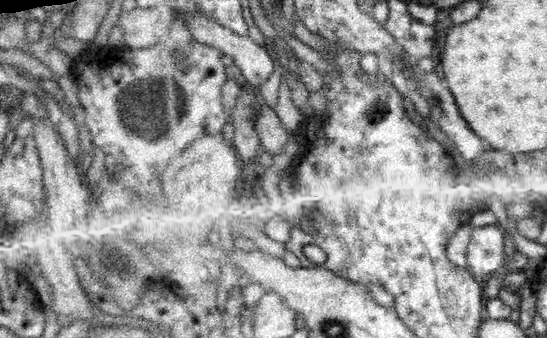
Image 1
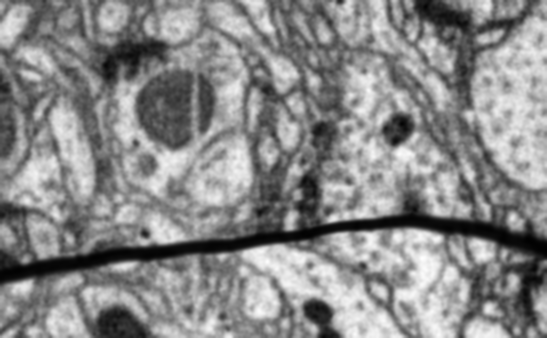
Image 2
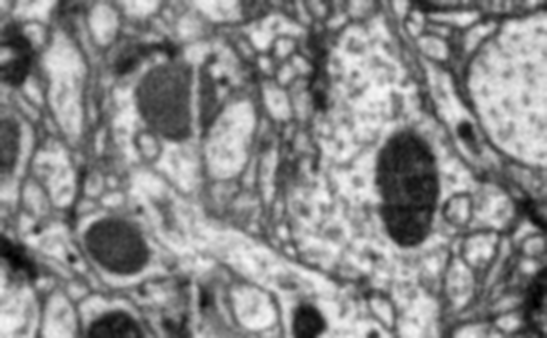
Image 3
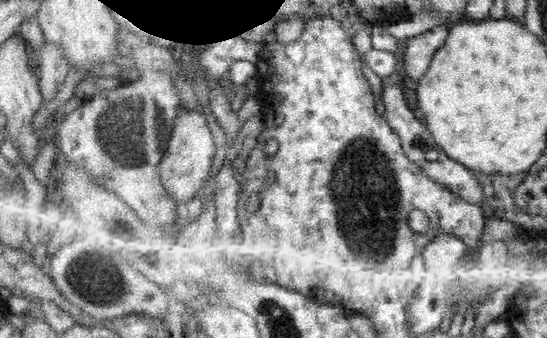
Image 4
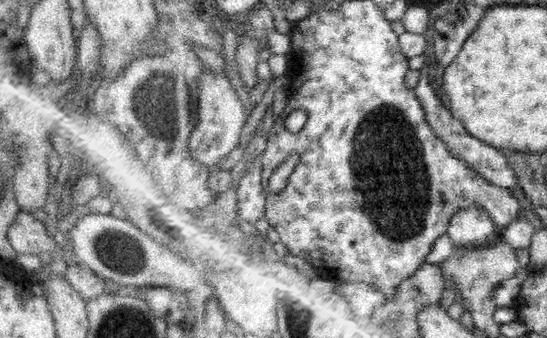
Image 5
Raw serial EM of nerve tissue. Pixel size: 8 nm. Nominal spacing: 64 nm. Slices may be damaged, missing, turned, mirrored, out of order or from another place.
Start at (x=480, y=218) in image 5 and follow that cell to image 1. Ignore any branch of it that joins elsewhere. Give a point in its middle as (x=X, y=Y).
(x=486, y=256)

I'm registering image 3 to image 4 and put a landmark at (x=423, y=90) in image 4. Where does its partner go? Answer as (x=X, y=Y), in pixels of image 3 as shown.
(x=470, y=79)

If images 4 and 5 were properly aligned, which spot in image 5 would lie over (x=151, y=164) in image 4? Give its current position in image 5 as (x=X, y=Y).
(x=181, y=138)

